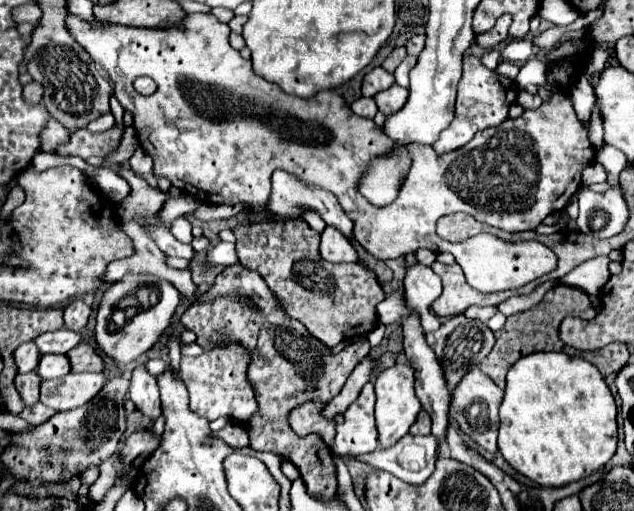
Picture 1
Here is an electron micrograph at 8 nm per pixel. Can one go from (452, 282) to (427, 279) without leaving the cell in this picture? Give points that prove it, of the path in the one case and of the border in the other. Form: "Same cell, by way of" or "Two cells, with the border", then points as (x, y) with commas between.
Two cells, with the border (431, 267), (433, 272), (441, 277), (442, 294), (430, 307), (432, 313), (441, 318)

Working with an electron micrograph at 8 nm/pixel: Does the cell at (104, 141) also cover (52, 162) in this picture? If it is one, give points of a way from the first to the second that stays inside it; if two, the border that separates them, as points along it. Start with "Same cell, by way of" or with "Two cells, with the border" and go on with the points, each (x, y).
Two cells, with the border (56, 153), (56, 155), (60, 157), (82, 158), (84, 160), (85, 166)

